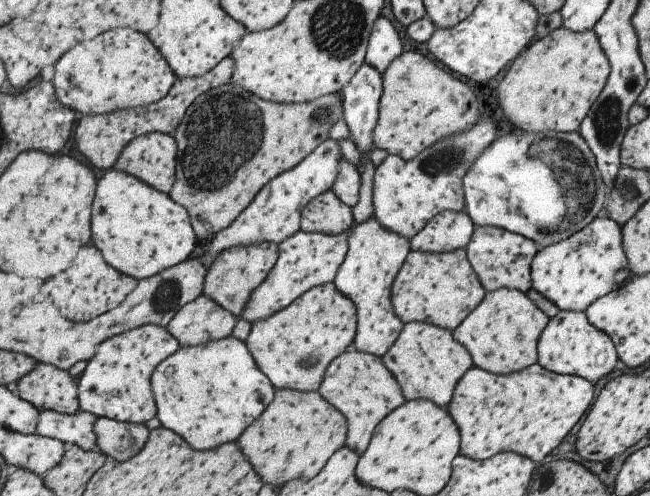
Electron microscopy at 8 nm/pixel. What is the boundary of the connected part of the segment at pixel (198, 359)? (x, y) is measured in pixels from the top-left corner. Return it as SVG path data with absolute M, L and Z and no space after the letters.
M233 335L203 345L181 346L154 369L151 389L161 426L179 434L196 450L237 441L266 410L276 390L256 364L247 344Z

